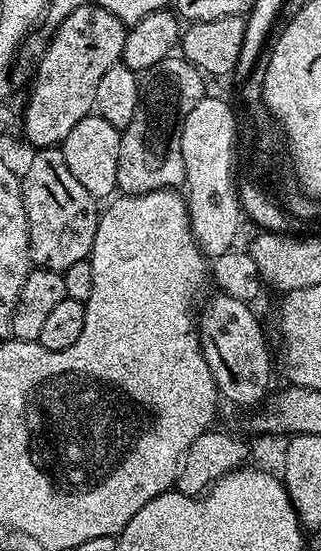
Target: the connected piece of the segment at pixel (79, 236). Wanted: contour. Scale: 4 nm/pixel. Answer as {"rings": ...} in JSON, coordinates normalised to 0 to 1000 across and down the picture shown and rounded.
{"rings":[[[146,265],[103,274],[81,318],[65,318],[75,385],[87,392],[93,474],[137,490],[199,492],[224,479],[265,475],[299,436],[312,374],[224,319],[181,265]]]}

